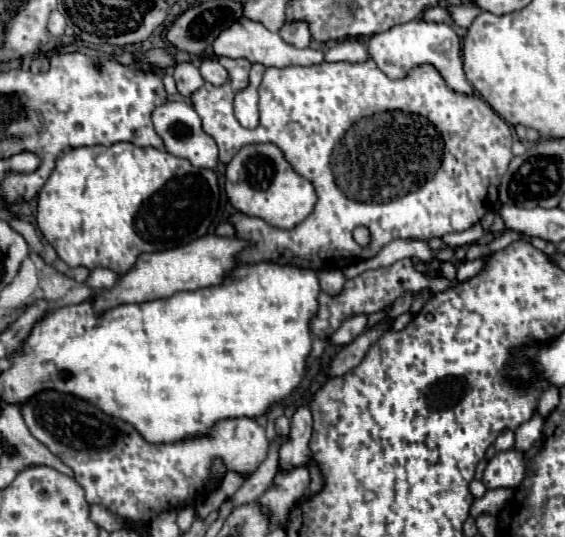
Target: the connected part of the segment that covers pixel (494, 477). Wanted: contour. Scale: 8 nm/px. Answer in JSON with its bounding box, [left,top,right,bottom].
[481,450,525,488]

